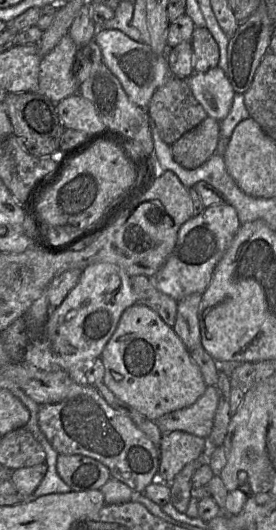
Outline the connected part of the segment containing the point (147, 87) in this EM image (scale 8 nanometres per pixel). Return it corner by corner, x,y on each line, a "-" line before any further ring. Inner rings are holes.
98,29
94,40
100,47
103,63
119,79
130,101
142,108
147,108
154,92
173,76
166,55
156,54
148,45
132,40
119,30

